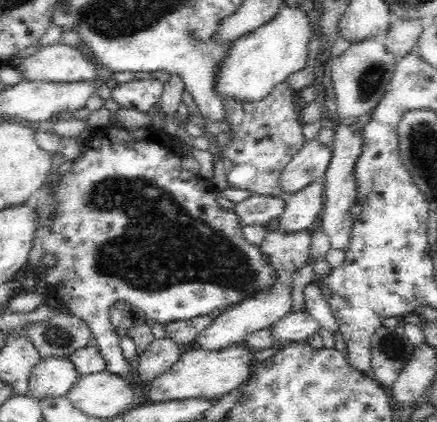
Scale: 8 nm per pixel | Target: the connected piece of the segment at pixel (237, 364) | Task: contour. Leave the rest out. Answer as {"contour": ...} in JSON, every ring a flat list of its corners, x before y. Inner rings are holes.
{"contour":[[244,342,238,344,238,347,230,346,224,350,214,351,189,346,169,370,151,380,151,385,147,389,148,399,154,404,194,398,218,400,232,389,238,389,246,380,252,379,250,363,252,353]]}

